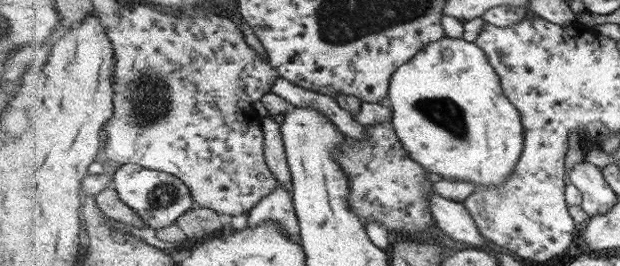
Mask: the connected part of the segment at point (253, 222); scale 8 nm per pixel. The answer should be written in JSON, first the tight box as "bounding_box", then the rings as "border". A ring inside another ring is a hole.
{"bounding_box":[249,185,300,241],"border":[[[279,185],[275,193],[259,203],[249,216],[249,228],[256,228],[264,223],[275,220],[280,223],[280,228],[292,240],[300,241],[298,217],[296,216],[292,195]]]}

